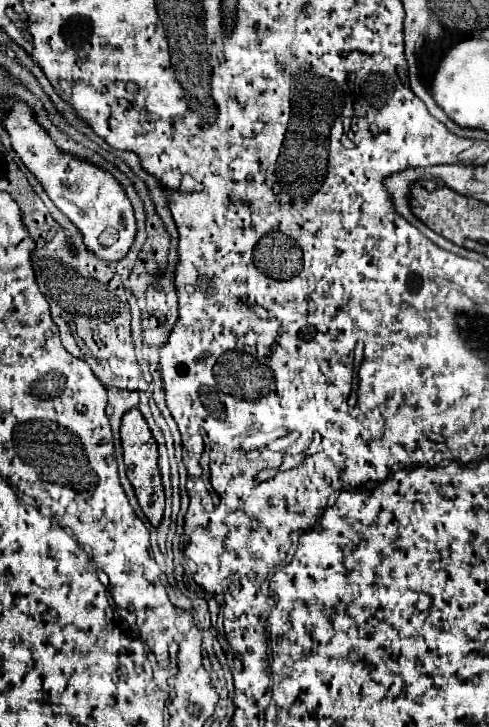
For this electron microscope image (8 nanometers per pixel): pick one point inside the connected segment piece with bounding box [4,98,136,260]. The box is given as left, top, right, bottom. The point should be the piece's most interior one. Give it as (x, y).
(91, 198)

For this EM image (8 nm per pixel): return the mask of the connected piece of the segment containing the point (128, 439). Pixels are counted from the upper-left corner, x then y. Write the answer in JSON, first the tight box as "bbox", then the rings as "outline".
{"bbox":[120,408,164,526],"outline":[[[130,408],[124,414],[122,426],[120,426],[120,438],[122,438],[122,448],[124,448],[126,476],[128,476],[130,484],[134,486],[142,512],[146,514],[146,518],[150,520],[152,526],[158,526],[164,516],[164,486],[162,486],[162,478],[160,478],[160,470],[158,470],[158,446],[138,408]]]}

